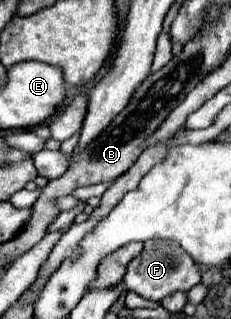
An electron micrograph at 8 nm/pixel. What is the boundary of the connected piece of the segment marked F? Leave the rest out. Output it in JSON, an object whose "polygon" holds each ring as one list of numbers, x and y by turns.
{"polygon":[[159,239,145,243,143,253,127,265,127,273,123,277,123,285,129,291,135,291,137,295,151,301,161,301,163,297,175,291,189,291,199,281,201,281,201,273,197,263,191,259,191,255,187,255,177,243,159,241]]}

